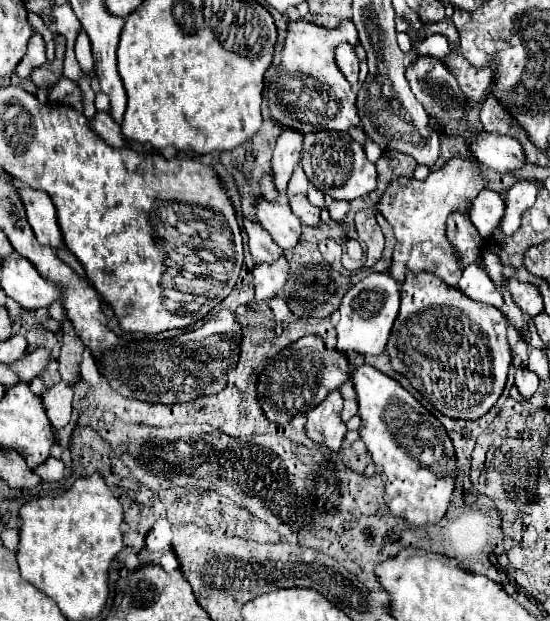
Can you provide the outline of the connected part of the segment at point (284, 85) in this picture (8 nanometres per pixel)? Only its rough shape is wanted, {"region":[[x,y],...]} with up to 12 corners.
{"region":[[289,24],[269,108],[303,134],[359,126],[357,94],[333,50],[357,40]]}

